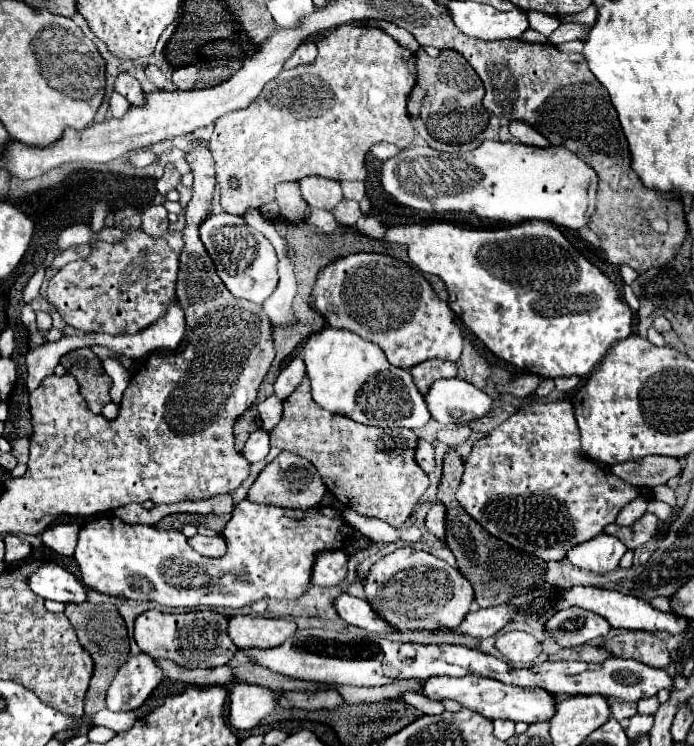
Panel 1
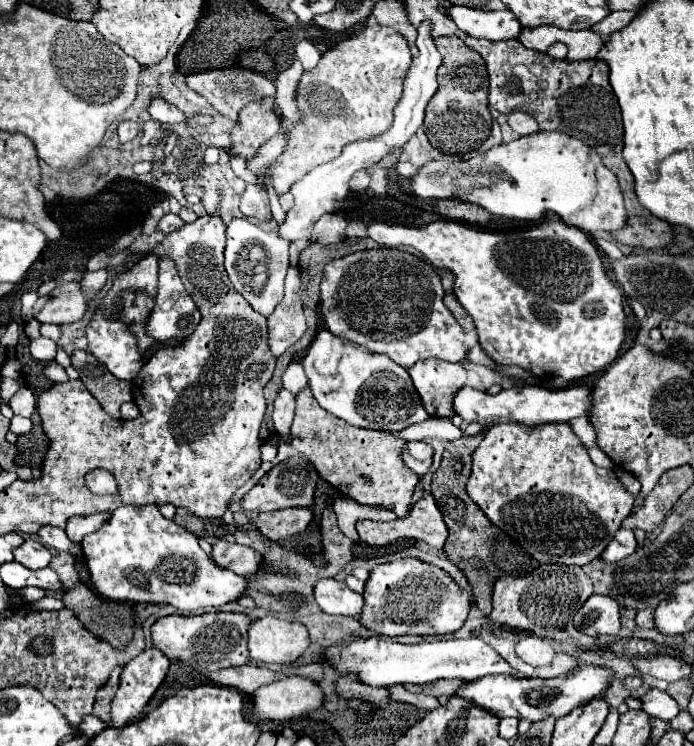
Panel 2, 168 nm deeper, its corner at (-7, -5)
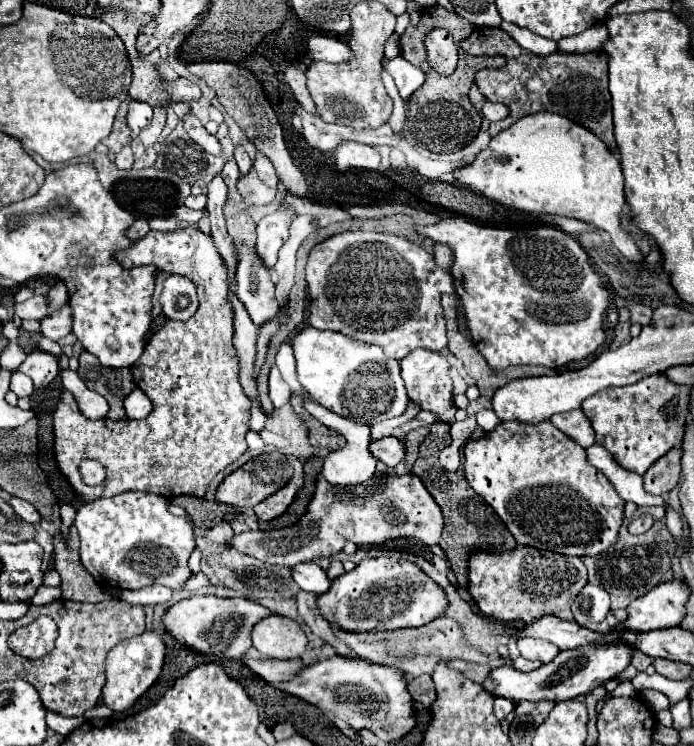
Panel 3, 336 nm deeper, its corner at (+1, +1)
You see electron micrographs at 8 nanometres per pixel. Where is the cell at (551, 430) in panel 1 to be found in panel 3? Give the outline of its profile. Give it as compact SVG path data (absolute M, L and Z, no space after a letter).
M550 421L540 425L500 423L494 431L464 447L464 469L470 487L494 507L518 545L586 557L598 555L616 543L618 531L624 523L624 501L618 497L614 485L588 463L586 449L566 437Z

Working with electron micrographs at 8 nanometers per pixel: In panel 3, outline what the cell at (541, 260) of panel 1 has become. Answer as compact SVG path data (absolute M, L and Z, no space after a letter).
M460 215L442 219L436 225L418 227L418 233L452 247L454 287L464 305L472 341L494 373L510 365L544 365L558 369L570 361L588 357L604 343L602 315L608 307L610 293L572 235L558 227L538 227L528 231L482 227Z

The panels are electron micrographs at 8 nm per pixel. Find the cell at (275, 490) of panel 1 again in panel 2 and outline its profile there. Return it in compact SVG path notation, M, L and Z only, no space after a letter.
M290 457L270 469L256 487L252 487L246 497L240 501L246 511L280 511L284 507L312 507L314 505L314 489L318 483L318 471L304 457Z

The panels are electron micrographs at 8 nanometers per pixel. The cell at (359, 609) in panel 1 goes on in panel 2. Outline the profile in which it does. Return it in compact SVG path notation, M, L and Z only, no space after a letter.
M320 579L316 583L314 595L320 609L328 615L344 615L358 619L360 609L364 607L364 597L336 579Z

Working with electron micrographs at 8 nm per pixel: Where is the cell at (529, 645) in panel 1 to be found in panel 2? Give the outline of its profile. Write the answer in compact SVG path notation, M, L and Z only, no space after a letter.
M530 635L530 637L522 637L516 643L516 655L532 667L540 667L540 665L548 665L552 661L554 647L550 645L550 641Z

